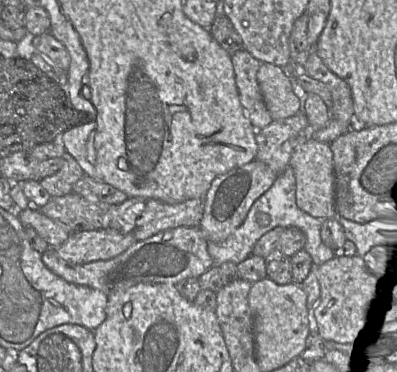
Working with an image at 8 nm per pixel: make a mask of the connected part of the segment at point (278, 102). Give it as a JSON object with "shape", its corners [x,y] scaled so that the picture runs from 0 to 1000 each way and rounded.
{"shape":[[[660,169],[647,194],[647,218],[688,323],[728,317],[756,301],[756,269],[708,180]]]}

